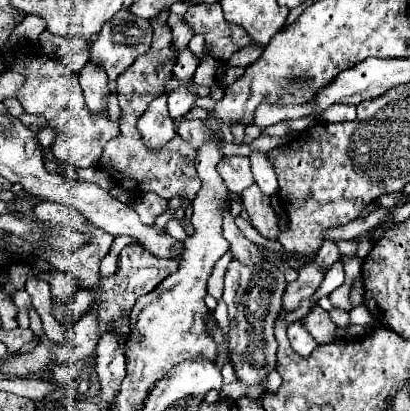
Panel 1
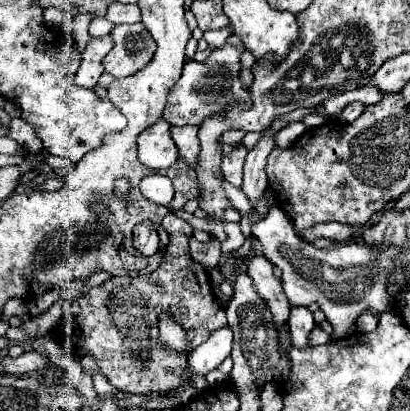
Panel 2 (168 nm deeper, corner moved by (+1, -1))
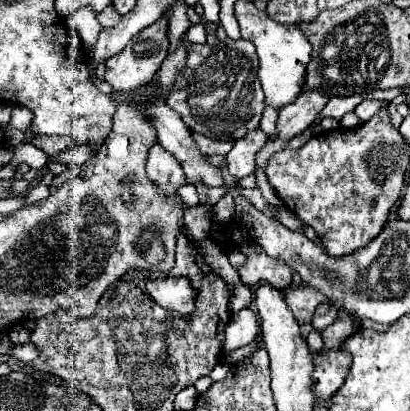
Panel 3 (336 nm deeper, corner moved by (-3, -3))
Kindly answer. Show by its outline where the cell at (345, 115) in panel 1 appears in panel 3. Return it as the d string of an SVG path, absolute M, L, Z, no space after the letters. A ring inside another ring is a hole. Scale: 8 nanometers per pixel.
M362 101L362 103L354 109L354 113L356 113L362 121L368 121L374 113L378 113L378 111L384 109L384 107L388 107L388 101Z

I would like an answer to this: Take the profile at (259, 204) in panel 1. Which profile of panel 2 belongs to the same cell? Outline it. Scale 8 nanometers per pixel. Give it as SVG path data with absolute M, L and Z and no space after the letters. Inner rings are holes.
M272 131L266 133L256 143L256 147L252 151L248 151L248 157L246 157L246 163L244 163L244 185L242 185L242 191L252 201L252 207L258 205L262 193L268 187L268 179L266 179L264 165L266 165L266 157L276 147L272 135L274 135Z

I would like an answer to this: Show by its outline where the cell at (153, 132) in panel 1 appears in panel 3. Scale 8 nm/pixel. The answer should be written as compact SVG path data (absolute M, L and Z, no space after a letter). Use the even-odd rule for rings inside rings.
M158 143L150 149L148 161L146 161L146 175L152 183L158 185L162 195L176 195L176 191L186 185L186 177L182 173L180 163L166 153Z

